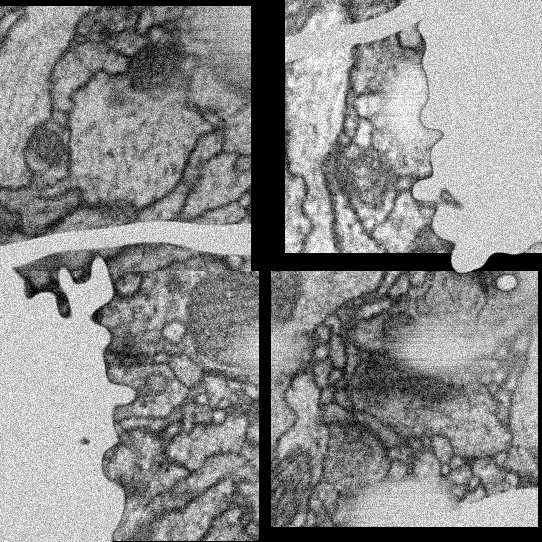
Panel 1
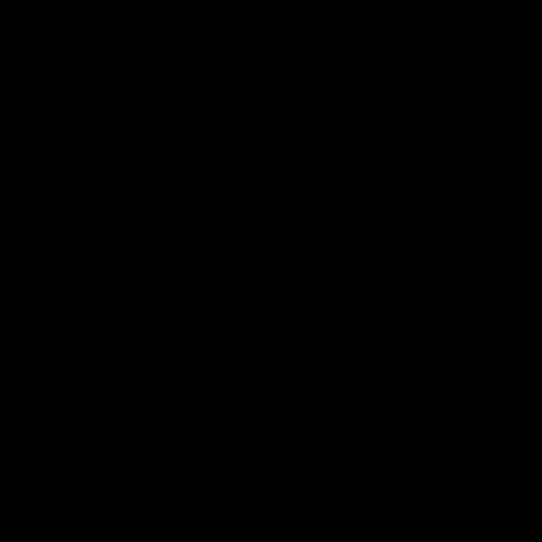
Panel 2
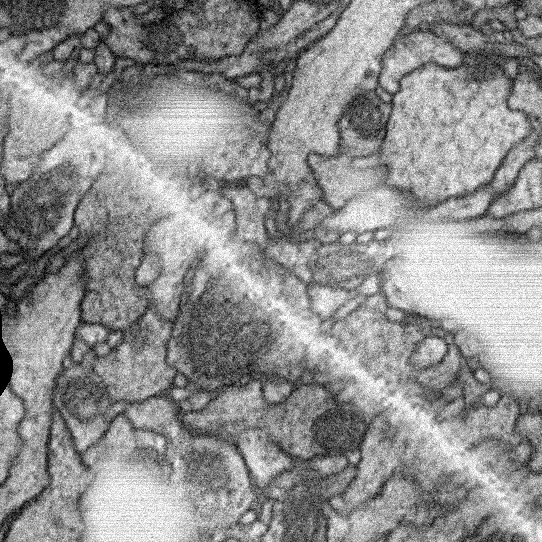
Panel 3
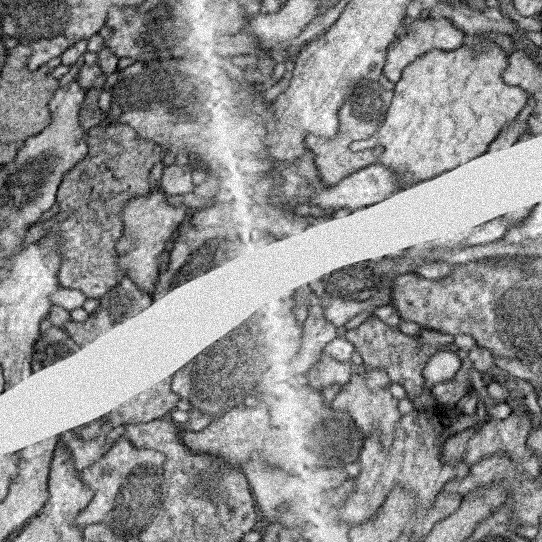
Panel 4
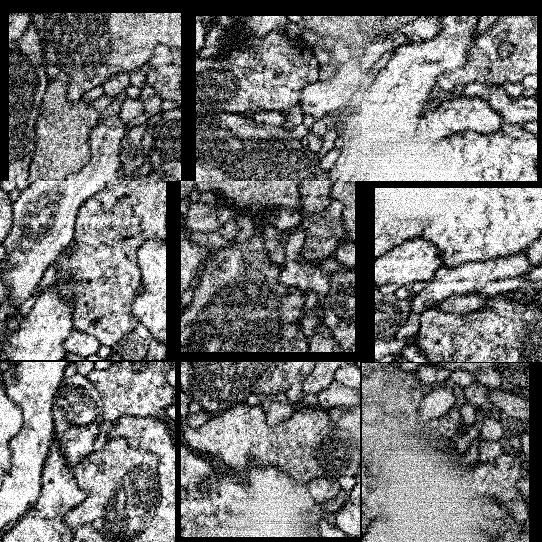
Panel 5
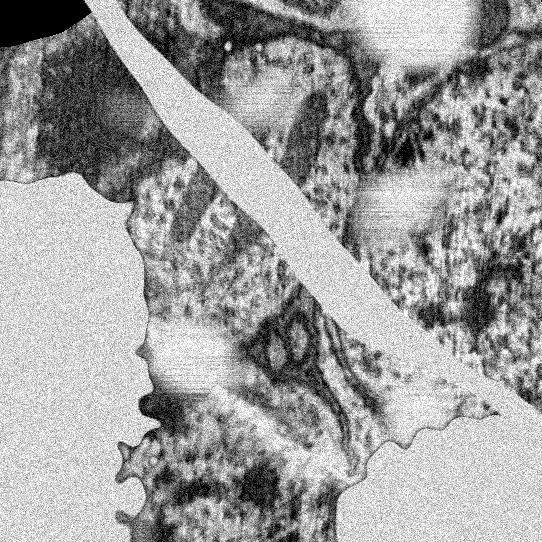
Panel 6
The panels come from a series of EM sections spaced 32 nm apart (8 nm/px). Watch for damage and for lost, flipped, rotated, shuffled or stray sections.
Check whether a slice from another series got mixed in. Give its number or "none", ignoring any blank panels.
6

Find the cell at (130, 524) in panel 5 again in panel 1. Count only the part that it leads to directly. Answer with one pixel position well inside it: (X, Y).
(423, 246)

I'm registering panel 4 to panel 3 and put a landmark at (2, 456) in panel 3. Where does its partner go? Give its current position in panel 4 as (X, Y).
(3, 475)

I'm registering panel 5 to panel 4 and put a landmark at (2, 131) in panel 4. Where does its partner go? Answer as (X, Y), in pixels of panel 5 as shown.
(44, 167)

